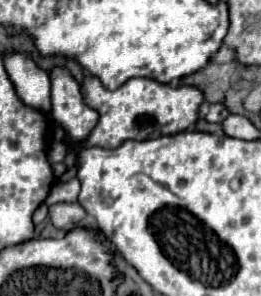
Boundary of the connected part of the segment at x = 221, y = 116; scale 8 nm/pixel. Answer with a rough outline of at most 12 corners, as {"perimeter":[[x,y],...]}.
{"perimeter":[[211,104],[207,122],[223,122],[229,110],[223,104]]}

